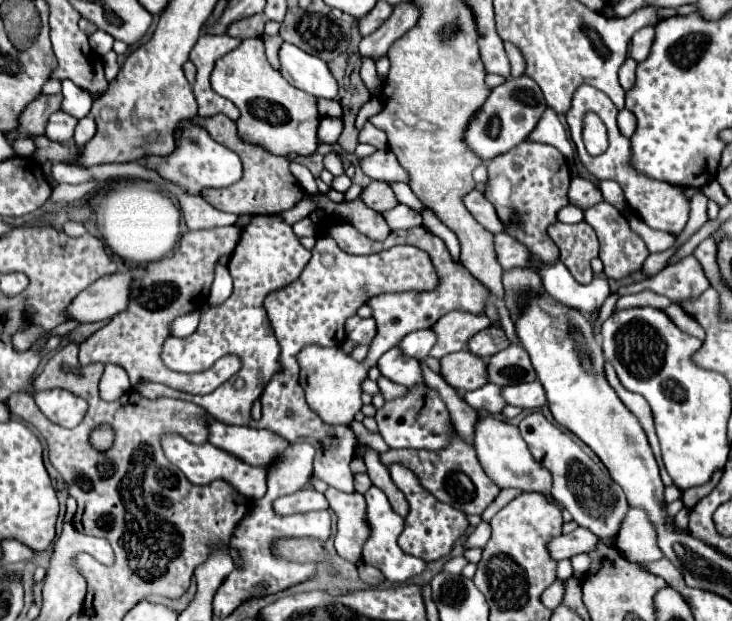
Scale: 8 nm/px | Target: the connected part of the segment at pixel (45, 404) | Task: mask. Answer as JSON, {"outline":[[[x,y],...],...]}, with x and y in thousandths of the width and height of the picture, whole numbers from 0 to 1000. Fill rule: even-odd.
{"outline":[[[60,628],[60,631],[46,631],[46,639],[59,668],[86,688],[102,688],[116,671],[119,662],[116,643],[105,639],[97,630]]]}

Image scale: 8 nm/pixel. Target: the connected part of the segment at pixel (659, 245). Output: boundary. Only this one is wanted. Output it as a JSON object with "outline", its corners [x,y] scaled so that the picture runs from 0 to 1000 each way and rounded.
{"outline":[[[857,349],[857,359],[859,359],[859,366],[881,388],[887,407],[908,404],[908,401],[914,401],[914,398],[922,391],[922,382],[919,382],[919,378],[903,375],[903,372],[895,372],[895,369],[884,366],[873,349]]]}

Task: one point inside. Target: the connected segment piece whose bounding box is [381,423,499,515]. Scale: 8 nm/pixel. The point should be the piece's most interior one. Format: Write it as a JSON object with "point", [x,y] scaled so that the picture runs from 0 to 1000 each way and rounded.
{"point":[619,763]}

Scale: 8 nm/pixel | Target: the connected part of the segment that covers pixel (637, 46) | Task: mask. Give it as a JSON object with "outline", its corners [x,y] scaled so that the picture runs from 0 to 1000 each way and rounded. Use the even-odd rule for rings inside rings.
{"outline":[[[878,43],[876,50],[870,50],[862,63],[862,92],[867,98],[878,98],[884,89],[887,89],[887,79],[889,79],[889,69],[892,69],[892,43]]]}

